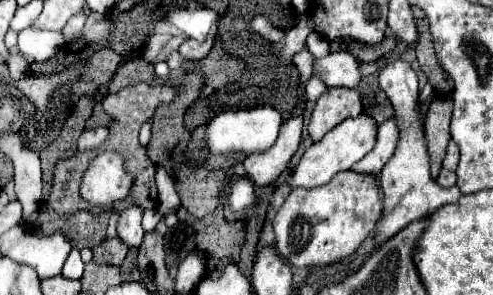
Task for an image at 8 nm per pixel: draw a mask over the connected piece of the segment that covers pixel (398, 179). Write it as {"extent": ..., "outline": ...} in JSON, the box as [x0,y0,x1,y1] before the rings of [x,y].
{"extent":[374,61,460,247],"outline":[[[394,61],[386,65],[380,71],[380,89],[388,95],[392,107],[394,107],[394,117],[398,121],[398,145],[390,161],[382,167],[380,171],[380,185],[382,185],[382,195],[384,195],[384,209],[382,217],[376,223],[374,231],[374,247],[384,245],[388,239],[392,239],[396,233],[400,233],[406,225],[412,221],[422,219],[426,213],[432,213],[444,203],[454,203],[460,199],[458,187],[440,187],[432,175],[430,175],[430,165],[428,165],[428,151],[426,151],[426,139],[424,139],[424,123],[422,123],[422,113],[420,113],[420,87],[418,87],[418,77],[410,63],[406,61]]]}

